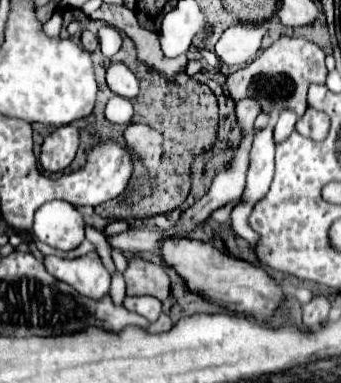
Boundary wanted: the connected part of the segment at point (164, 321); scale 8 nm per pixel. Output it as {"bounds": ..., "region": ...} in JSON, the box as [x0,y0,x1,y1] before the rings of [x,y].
{"bounds":[146,312,172,332],"region":[[[162,312],[160,318],[158,318],[156,322],[152,322],[146,330],[148,330],[148,332],[166,332],[166,330],[170,330],[170,328],[172,328],[172,320],[170,320],[170,316],[168,316],[166,312]]]}

